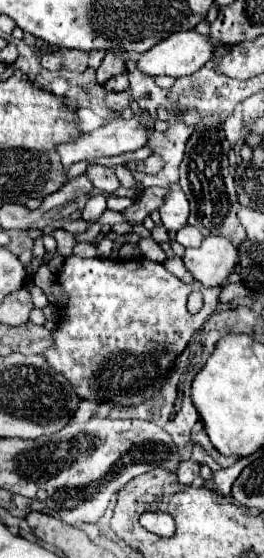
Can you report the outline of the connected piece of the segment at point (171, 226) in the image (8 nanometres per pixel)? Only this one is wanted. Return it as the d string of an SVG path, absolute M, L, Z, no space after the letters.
M178 184L168 188L168 196L160 208L160 216L164 222L166 230L182 230L188 224L188 216L190 216L190 206L188 200L184 196L184 192L180 190Z

